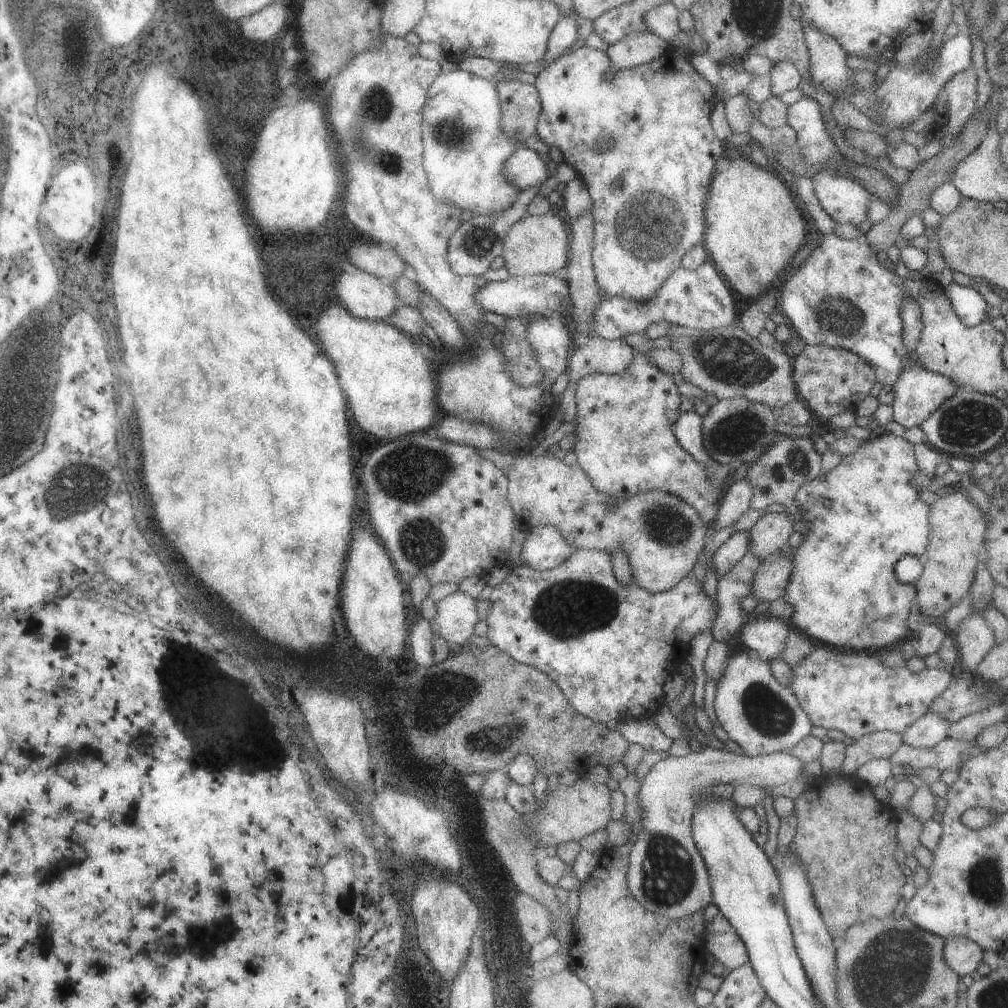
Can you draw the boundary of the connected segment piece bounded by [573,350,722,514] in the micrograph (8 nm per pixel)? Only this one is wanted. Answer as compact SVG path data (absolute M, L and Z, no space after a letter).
M636 350L632 362L621 372L613 375L594 373L582 377L576 385L576 442L573 448L577 466L590 478L590 484L600 494L610 494L620 501L634 494L662 490L680 498L701 513L706 507L715 504L722 497L722 489L717 490L710 482L704 466L700 466L694 457L678 444L673 425L678 420L680 403L683 396L678 392L674 378L656 364L648 360L648 351Z

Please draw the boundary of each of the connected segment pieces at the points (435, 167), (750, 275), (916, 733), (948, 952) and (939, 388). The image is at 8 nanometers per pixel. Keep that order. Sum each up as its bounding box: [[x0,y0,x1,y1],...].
[[421,69,523,216],[701,158,805,296],[902,711,950,749],[943,937,983,977],[893,364,959,430]]

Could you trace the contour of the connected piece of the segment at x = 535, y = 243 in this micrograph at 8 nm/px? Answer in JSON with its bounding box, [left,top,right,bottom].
[503,209,569,275]

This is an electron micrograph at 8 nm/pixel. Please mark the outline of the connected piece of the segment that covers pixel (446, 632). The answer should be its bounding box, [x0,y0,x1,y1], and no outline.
[430,591,479,647]

